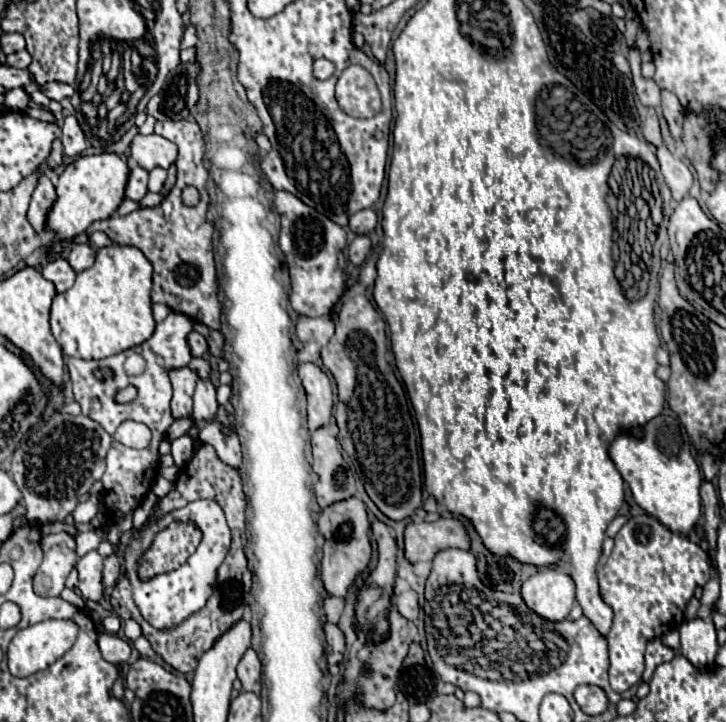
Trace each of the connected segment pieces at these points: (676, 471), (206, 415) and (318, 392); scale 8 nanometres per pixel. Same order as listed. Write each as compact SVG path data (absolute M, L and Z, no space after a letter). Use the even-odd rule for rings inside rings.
M664 410L666 414L656 416L646 424L642 440L630 436L618 436L610 446L610 458L616 464L622 478L628 482L634 500L650 516L660 520L662 526L674 534L688 536L700 520L702 500L700 500L700 466L692 454L690 438L682 422Z
M198 380L196 390L194 390L194 422L202 424L208 422L216 416L218 404L216 404L216 388L210 380Z
M306 362L298 366L298 376L308 396L308 428L310 432L320 426L328 426L333 416L334 394L328 376L314 364Z

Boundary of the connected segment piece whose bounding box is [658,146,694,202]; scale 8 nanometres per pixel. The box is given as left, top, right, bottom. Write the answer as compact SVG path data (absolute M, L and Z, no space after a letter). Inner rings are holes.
M660 146L660 148L658 148L658 162L660 162L660 166L662 166L662 174L664 174L664 178L666 178L666 184L668 184L670 190L672 190L672 198L674 198L676 202L680 202L682 198L688 196L688 190L690 190L690 186L692 186L692 182L694 182L692 172L688 170L688 166L686 166L682 160L674 158L674 156L668 152L666 146Z

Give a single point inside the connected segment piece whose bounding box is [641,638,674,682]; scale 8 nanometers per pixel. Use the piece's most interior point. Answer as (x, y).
(658, 653)

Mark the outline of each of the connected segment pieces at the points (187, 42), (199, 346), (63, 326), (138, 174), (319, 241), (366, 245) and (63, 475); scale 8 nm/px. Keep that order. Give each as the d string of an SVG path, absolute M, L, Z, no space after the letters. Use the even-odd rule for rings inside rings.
M189 24L185 28L180 48L181 50L183 50L183 49L190 48L192 46L195 46L197 41L198 41L198 38L197 38L196 28L192 24Z
M194 330L188 334L188 346L190 346L192 356L202 356L202 354L208 350L208 344L206 344L204 336L200 336L200 334L194 332Z
M120 244L98 248L94 264L78 272L74 286L52 300L50 326L62 352L100 360L146 342L154 332L150 288L152 264L138 248Z
M134 164L130 168L130 176L128 176L128 184L126 184L126 198L134 200L134 202L144 198L144 194L148 192L146 184L148 184L148 172Z
M284 190L276 192L274 208L278 210L280 222L282 222L278 244L286 256L286 264L290 270L292 308L300 316L310 316L310 318L330 314L332 306L338 302L342 294L344 256L338 250L346 246L346 232L330 218L312 210L290 192L284 192Z
M356 236L348 248L348 258L354 266L362 266L368 252L370 252L370 238L368 236Z
M56 410L44 428L36 428L26 444L16 448L10 470L22 492L28 522L64 522L66 516L74 512L78 496L88 492L90 486L102 478L110 444L112 436L84 414L70 416Z

